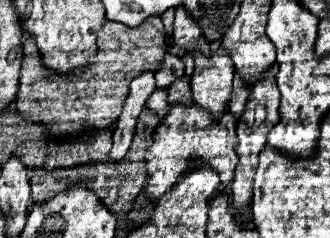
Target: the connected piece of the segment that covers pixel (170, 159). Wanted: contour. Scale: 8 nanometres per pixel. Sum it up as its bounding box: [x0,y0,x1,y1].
[145,102,239,200]

